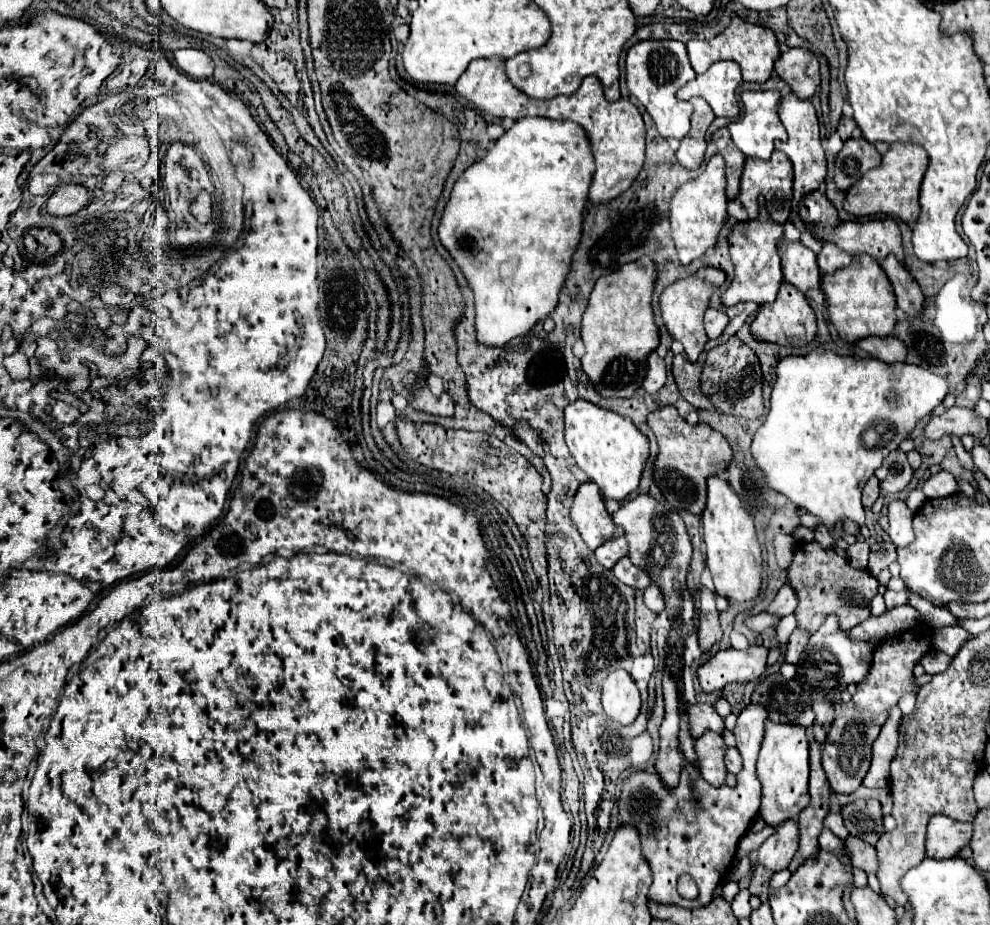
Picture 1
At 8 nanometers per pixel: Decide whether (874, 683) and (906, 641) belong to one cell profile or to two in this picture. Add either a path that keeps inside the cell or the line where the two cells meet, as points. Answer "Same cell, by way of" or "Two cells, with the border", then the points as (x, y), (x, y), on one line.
Same cell, by way of (872, 682), (884, 669)

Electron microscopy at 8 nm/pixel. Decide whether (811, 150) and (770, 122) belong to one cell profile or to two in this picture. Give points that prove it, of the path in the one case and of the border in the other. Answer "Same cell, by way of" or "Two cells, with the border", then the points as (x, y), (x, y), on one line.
Two cells, with the border (774, 149), (774, 143), (785, 143), (788, 140), (787, 131), (779, 116), (782, 91)

